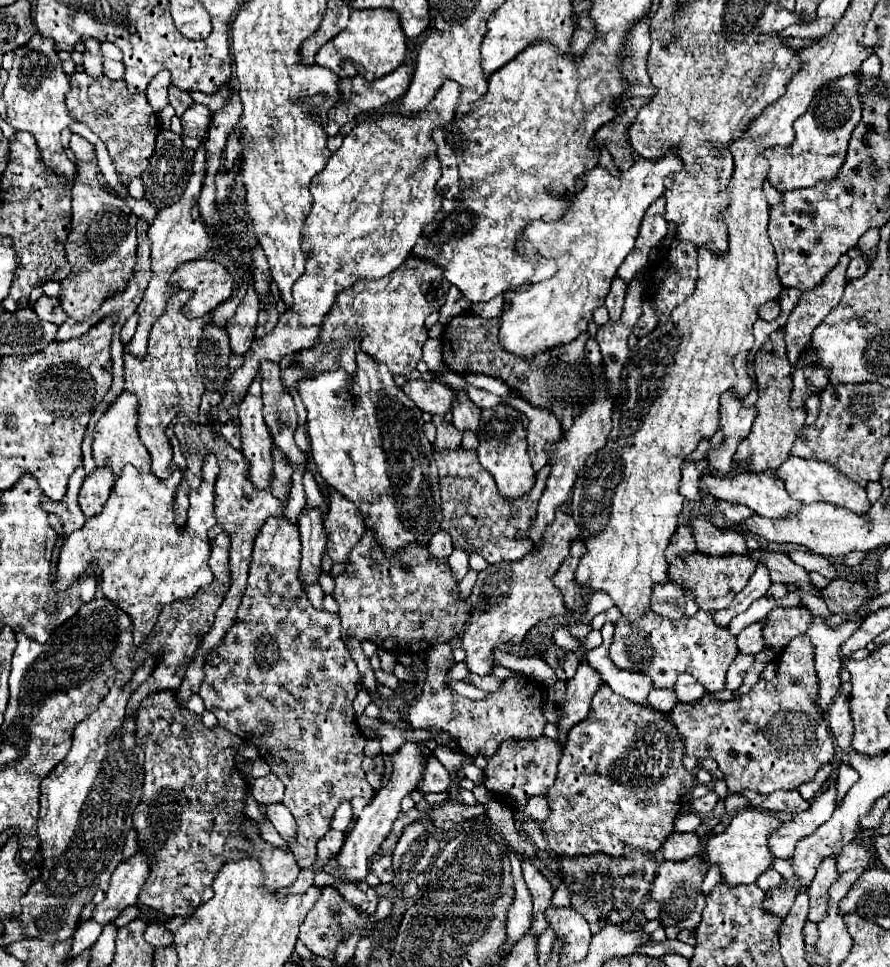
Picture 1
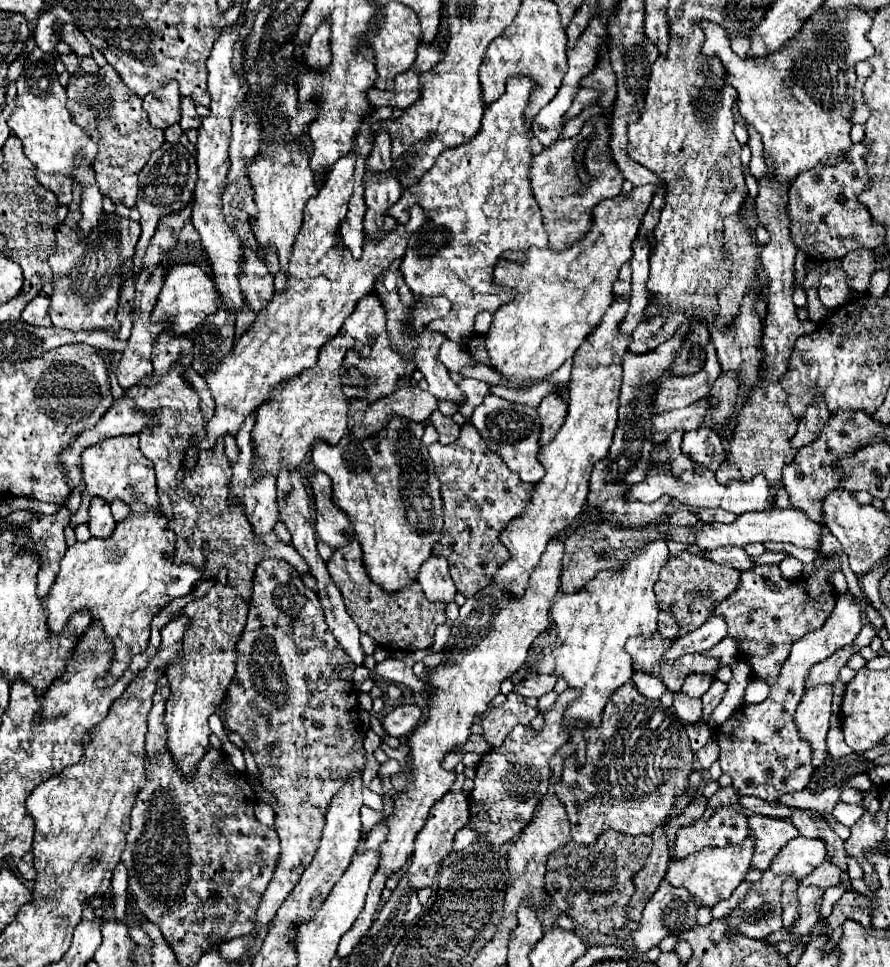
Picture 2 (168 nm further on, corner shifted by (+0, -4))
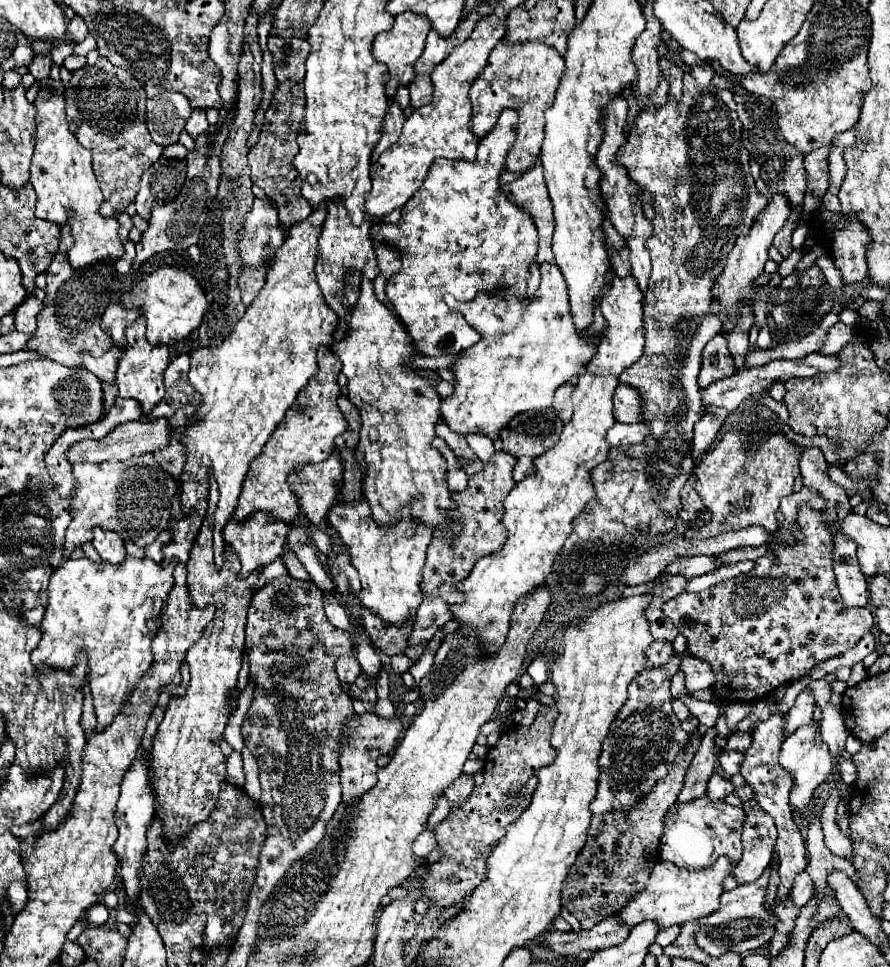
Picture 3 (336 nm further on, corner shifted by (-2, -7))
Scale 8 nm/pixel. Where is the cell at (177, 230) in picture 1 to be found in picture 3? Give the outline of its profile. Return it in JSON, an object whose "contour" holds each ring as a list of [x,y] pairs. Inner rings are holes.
{"contour":[[[139,317],[131,327],[125,331],[127,337],[127,349],[123,357],[119,359],[117,367],[117,387],[119,387],[119,397],[131,397],[139,401],[141,411],[149,415],[153,407],[163,399],[165,387],[163,387],[163,373],[169,365],[169,349],[163,345],[151,345],[145,339],[145,317]]]}

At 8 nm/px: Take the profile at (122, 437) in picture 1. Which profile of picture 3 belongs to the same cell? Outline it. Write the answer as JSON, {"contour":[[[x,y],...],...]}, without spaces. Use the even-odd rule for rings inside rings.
{"contour":[[[135,459],[135,461],[119,461],[119,463],[75,463],[73,465],[73,477],[75,477],[75,493],[73,493],[73,499],[71,499],[71,523],[67,527],[67,535],[65,535],[65,551],[63,551],[63,561],[69,559],[71,551],[83,543],[89,543],[91,541],[91,531],[93,527],[103,527],[105,531],[115,531],[117,535],[121,535],[123,541],[131,541],[139,547],[147,547],[149,543],[155,541],[155,537],[167,529],[169,521],[171,521],[171,501],[177,493],[177,481],[157,463],[155,467],[155,461],[151,465],[153,471],[141,471],[141,469],[147,469],[147,467],[141,467],[141,461]]]}

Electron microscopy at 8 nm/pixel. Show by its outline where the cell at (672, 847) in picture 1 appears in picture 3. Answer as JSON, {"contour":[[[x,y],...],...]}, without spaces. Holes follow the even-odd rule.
{"contour":[[[707,793],[689,803],[677,801],[675,811],[671,811],[665,817],[665,829],[659,843],[659,857],[683,869],[705,869],[721,855],[729,857],[731,863],[737,865],[743,853],[741,843],[743,821],[745,811],[741,807],[733,807],[723,799],[711,801]]]}

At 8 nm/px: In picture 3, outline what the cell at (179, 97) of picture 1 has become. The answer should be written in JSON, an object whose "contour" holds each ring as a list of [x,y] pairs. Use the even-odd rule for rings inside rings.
{"contour":[[[195,109],[193,115],[191,115],[191,119],[187,121],[187,127],[185,127],[187,133],[189,133],[193,139],[197,139],[197,135],[201,135],[201,133],[205,131],[205,127],[209,127],[207,117],[205,117],[205,111]]]}

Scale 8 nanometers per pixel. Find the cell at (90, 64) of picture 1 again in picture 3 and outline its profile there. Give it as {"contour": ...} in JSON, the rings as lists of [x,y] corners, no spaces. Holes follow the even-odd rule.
{"contour":[[[75,15],[67,25],[67,32],[75,43],[81,43],[89,33],[88,27],[79,15]]]}

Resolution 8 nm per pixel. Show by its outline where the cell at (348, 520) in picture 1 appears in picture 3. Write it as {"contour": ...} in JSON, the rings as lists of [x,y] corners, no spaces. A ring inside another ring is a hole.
{"contour":[[[337,449],[333,451],[333,455],[329,455],[329,459],[321,463],[307,463],[301,469],[295,469],[293,475],[289,475],[289,485],[293,485],[293,495],[297,497],[301,511],[315,527],[325,533],[331,533],[325,515],[337,499],[341,475],[343,461]]]}

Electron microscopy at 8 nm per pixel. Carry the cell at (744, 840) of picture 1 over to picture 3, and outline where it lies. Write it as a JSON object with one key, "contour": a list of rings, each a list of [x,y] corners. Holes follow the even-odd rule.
{"contour":[[[719,857],[711,867],[705,867],[701,871],[677,869],[673,863],[659,861],[651,871],[645,889],[633,893],[627,905],[621,907],[615,915],[627,927],[635,927],[643,921],[655,921],[659,929],[665,929],[669,925],[683,925],[691,919],[707,917],[719,907],[719,897],[723,893],[721,883],[727,875],[731,875],[731,871],[733,871],[733,863],[727,857]]]}

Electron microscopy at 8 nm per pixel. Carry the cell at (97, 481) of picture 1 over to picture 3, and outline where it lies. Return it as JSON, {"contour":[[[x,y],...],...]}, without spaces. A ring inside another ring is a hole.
{"contour":[[[93,529],[93,547],[101,555],[105,563],[123,563],[125,559],[125,545],[121,537],[113,531],[103,531],[103,529]]]}

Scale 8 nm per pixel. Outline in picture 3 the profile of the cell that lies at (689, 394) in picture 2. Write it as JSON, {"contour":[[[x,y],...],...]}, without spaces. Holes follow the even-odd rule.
{"contour":[[[719,333],[703,349],[703,363],[701,363],[699,379],[705,379],[705,385],[707,385],[717,379],[731,377],[731,375],[735,375],[733,357],[729,355],[725,335]]]}

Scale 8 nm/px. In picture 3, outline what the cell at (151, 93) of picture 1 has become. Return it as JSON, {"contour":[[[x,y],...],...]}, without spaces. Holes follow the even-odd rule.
{"contour":[[[163,91],[153,99],[147,99],[147,127],[151,139],[163,147],[177,143],[191,113],[189,99],[181,93]]]}

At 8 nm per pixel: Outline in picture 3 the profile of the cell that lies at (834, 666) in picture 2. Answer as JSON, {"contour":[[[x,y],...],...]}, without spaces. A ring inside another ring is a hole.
{"contour":[[[801,691],[795,705],[785,715],[785,737],[789,737],[797,727],[809,725],[813,721],[813,695],[809,691]]]}

